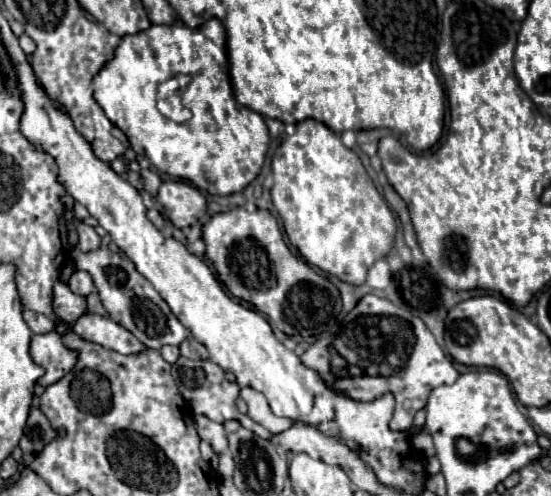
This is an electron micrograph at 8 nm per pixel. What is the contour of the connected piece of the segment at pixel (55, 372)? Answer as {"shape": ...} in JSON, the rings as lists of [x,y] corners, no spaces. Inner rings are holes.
{"shape":[[[57,331],[45,333],[41,337],[33,335],[31,357],[33,357],[35,363],[39,363],[45,369],[45,375],[39,379],[39,383],[43,387],[49,387],[49,385],[57,383],[63,375],[67,375],[73,369],[73,365],[77,361],[75,351],[65,349],[61,345],[61,339],[59,339]]]}

